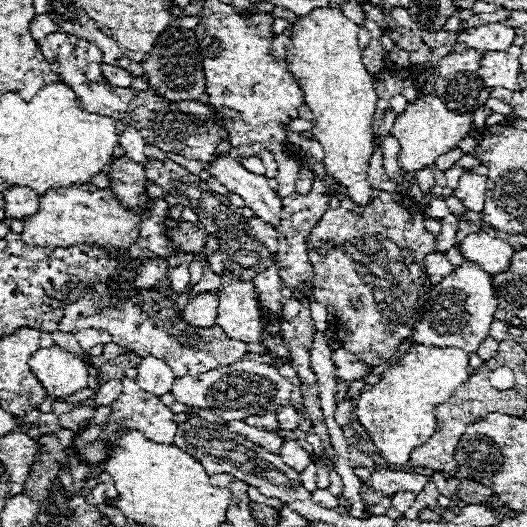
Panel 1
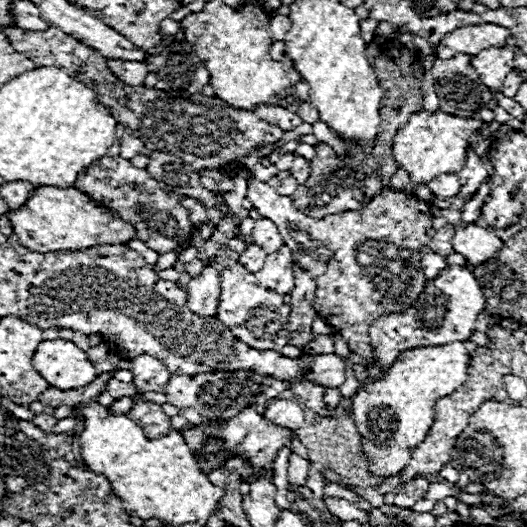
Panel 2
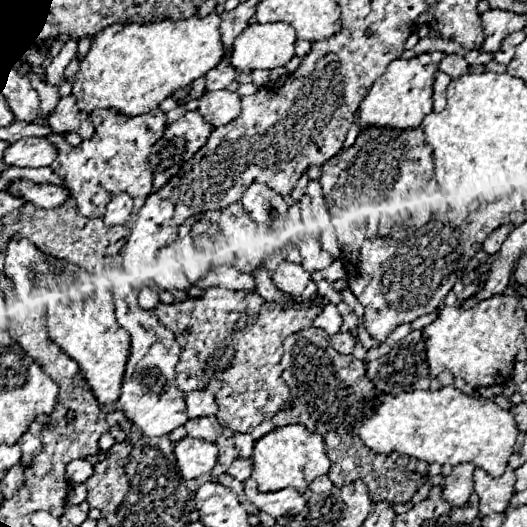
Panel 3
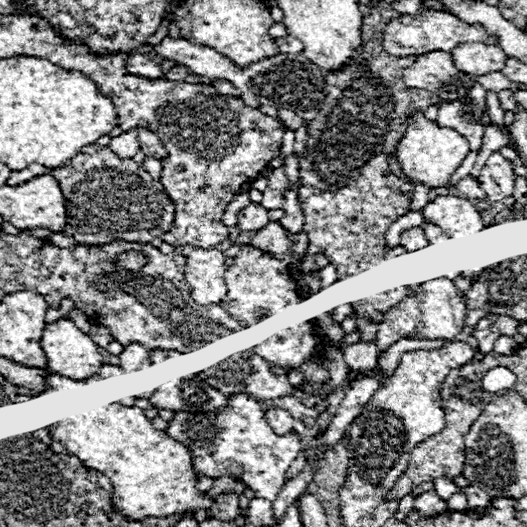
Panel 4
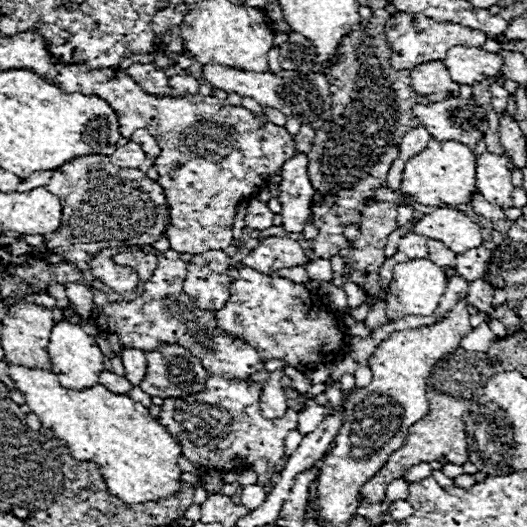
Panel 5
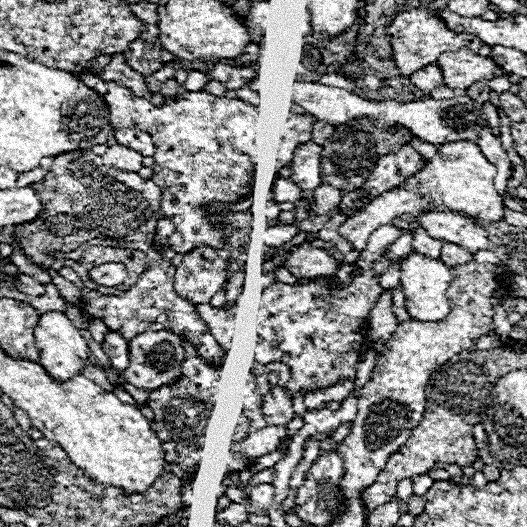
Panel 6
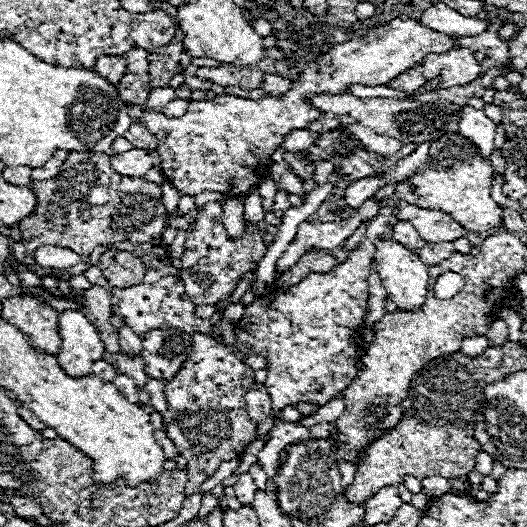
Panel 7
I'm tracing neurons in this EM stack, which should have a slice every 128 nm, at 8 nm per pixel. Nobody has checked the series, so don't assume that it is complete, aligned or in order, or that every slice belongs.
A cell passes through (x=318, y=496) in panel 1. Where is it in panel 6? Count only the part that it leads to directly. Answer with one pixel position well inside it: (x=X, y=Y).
(x=416, y=505)

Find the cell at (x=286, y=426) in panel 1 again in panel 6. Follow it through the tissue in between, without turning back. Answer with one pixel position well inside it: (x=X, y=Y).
(x=277, y=407)

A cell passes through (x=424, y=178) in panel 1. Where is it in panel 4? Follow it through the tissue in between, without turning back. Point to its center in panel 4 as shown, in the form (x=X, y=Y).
(x=469, y=187)

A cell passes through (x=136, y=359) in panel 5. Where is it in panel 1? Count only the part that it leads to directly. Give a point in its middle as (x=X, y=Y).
(x=154, y=377)

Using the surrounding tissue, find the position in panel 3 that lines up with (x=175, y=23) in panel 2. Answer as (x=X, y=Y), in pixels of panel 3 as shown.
(x=523, y=299)

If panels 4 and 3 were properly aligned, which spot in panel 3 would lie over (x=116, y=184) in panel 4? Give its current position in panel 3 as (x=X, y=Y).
(x=390, y=171)

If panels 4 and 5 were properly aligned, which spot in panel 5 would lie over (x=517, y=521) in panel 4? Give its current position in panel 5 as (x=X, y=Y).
(x=513, y=506)

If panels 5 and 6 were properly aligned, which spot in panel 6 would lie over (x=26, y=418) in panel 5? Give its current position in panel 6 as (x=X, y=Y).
(x=15, y=416)

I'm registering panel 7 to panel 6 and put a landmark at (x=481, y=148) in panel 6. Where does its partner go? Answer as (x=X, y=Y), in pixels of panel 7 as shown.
(x=470, y=146)

